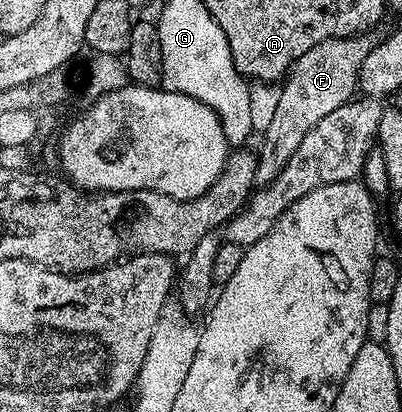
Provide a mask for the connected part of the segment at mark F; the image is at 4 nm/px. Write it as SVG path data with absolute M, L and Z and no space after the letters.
M367 34L334 36L313 46L313 50L305 50L305 54L297 58L279 88L277 110L273 119L261 134L263 145L257 148L256 185L262 186L277 178L305 134L308 134L325 114L330 114L343 103L349 103L356 95L361 66L373 47L373 40L369 37Z

